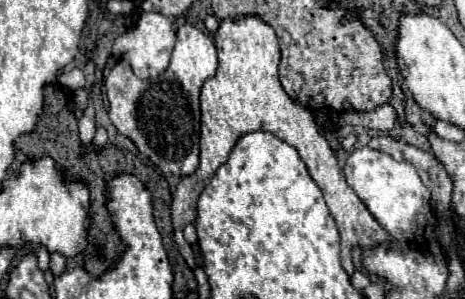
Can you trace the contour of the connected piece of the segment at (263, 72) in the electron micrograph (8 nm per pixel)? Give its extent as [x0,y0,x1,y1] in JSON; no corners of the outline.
[170,17,396,275]

